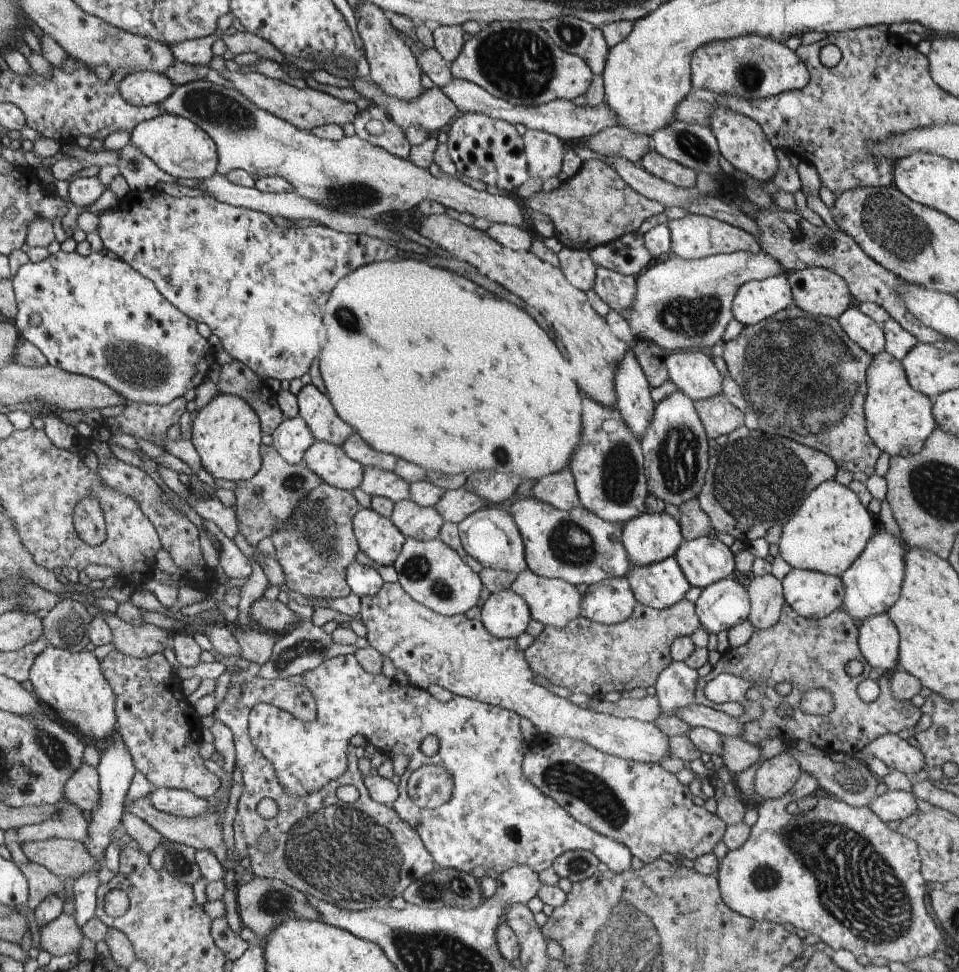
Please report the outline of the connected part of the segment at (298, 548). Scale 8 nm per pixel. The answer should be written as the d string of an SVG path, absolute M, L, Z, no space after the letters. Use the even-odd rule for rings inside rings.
M322 483L300 501L286 525L273 531L271 540L277 558L283 563L288 589L308 598L335 599L351 594L345 571L356 562L357 553L361 550L353 532L353 518L360 508L351 491Z

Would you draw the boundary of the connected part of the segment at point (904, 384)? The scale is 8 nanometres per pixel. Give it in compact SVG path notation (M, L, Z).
M884 350L874 355L870 368L866 371L867 395L865 396L865 425L870 438L878 445L881 452L893 456L908 456L922 450L924 441L938 426L933 415L933 401L927 394L915 391L910 383L901 360Z

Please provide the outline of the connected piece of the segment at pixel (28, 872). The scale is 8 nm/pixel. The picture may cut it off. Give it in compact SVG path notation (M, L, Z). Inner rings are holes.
M26 862L20 868L29 882L29 900L26 902L26 906L30 910L35 911L52 894L67 901L68 894L65 890L64 879L55 876L48 868L32 862Z

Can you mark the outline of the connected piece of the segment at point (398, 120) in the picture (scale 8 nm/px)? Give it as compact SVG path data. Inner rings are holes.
M357 77L353 82L353 88L368 100L372 100L380 108L384 109L389 117L405 131L411 126L421 126L428 134L437 134L445 124L450 124L452 118L456 116L458 107L452 102L446 93L436 85L429 89L424 89L415 99L401 99L388 94L379 84L371 78Z

